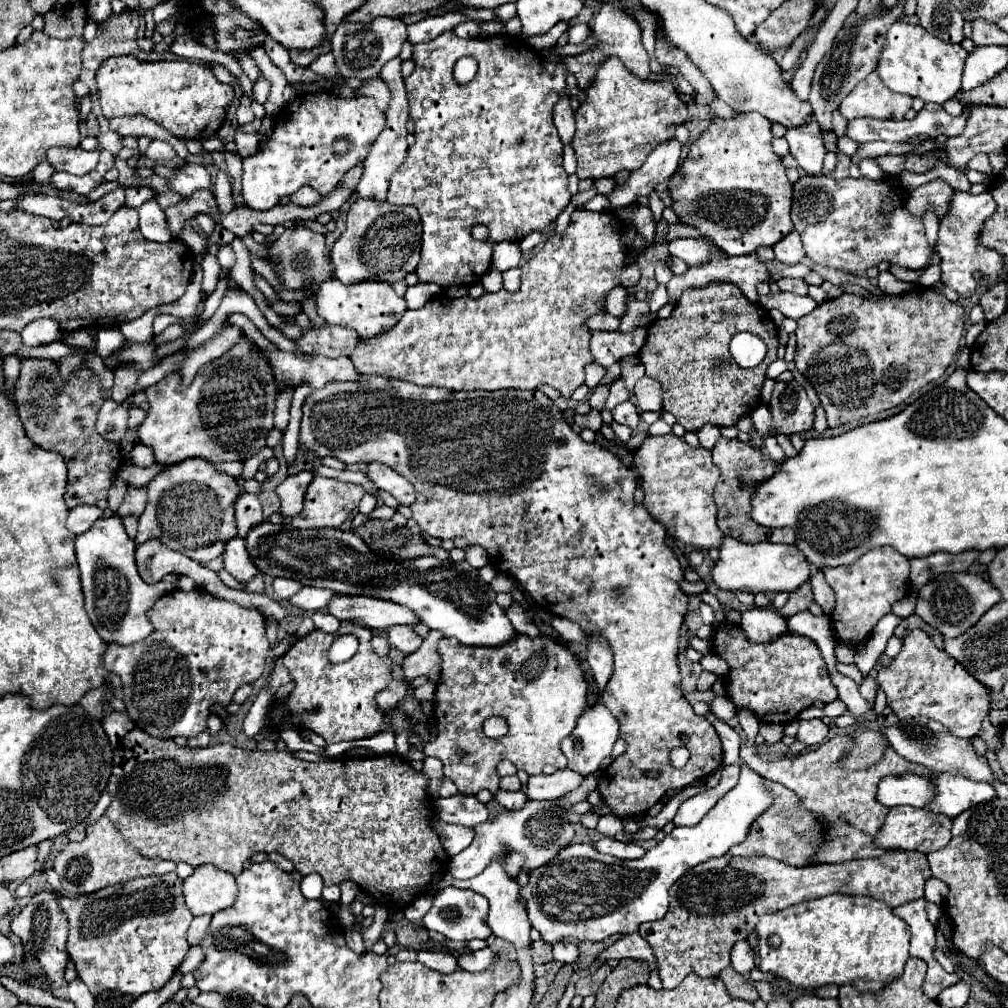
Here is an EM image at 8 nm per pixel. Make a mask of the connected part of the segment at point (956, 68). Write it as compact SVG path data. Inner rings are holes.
M899 20L885 34L885 46L879 54L879 64L875 72L879 74L883 84L893 92L919 96L925 102L943 104L961 90L965 58L967 52L961 44L943 42L921 26L911 26L909 22Z

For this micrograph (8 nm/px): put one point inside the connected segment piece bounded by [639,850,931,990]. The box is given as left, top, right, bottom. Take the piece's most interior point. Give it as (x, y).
(714, 905)

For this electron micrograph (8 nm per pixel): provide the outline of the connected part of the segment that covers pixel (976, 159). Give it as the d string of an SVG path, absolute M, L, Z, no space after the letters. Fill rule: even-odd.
M975 154L975 156L969 160L967 168L971 168L971 170L979 170L979 172L989 174L989 176L995 176L995 174L993 174L993 170L991 170L991 164L989 164L987 154Z

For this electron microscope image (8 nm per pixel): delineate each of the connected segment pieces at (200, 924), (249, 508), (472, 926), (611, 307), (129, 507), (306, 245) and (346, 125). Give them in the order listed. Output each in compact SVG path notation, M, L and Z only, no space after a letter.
M197 916L197 918L191 922L191 928L189 928L189 932L187 932L187 938L189 938L189 944L191 944L191 946L193 946L193 944L199 944L199 942L203 940L209 922L211 922L211 916Z
M239 494L235 500L235 520L237 520L237 530L241 538L245 538L249 526L257 526L257 522L263 522L261 514L261 504L255 494Z
M448 886L433 896L431 910L423 918L423 926L427 930L441 932L447 940L457 940L457 942L465 942L473 938L487 940L491 936L491 928L487 924L487 912L489 912L489 904L485 896L470 889Z
M617 286L617 288L613 288L613 290L609 290L609 292L605 294L603 308L605 308L607 314L619 318L621 314L625 314L625 304L627 304L627 292L625 292L625 288L621 288L621 286Z
M127 486L127 494L123 498L123 504L119 506L117 510L117 516L127 516L127 514L133 514L133 516L141 516L143 510L147 506L147 488L141 486Z
M293 226L287 228L271 246L269 250L269 258L279 258L283 264L283 274L279 276L281 282L291 288L291 290L299 290L303 286L303 282L323 282L325 278L331 278L333 274L333 266L331 262L327 262L325 258L325 236L319 232L313 232L305 226Z
M329 92L303 94L303 98L293 100L285 108L283 118L281 118L281 112L275 116L275 130L273 130L271 142L265 144L263 148L259 148L257 156L243 160L243 190L241 190L241 194L245 198L245 204L255 210L269 210L277 204L277 200L281 196L289 196L307 184L321 194L331 192L349 168L361 164L367 158L369 148L373 146L377 136L383 132L385 122L387 122L385 112L381 112L375 106L373 98L365 98L365 96L337 98L337 96L331 96Z

